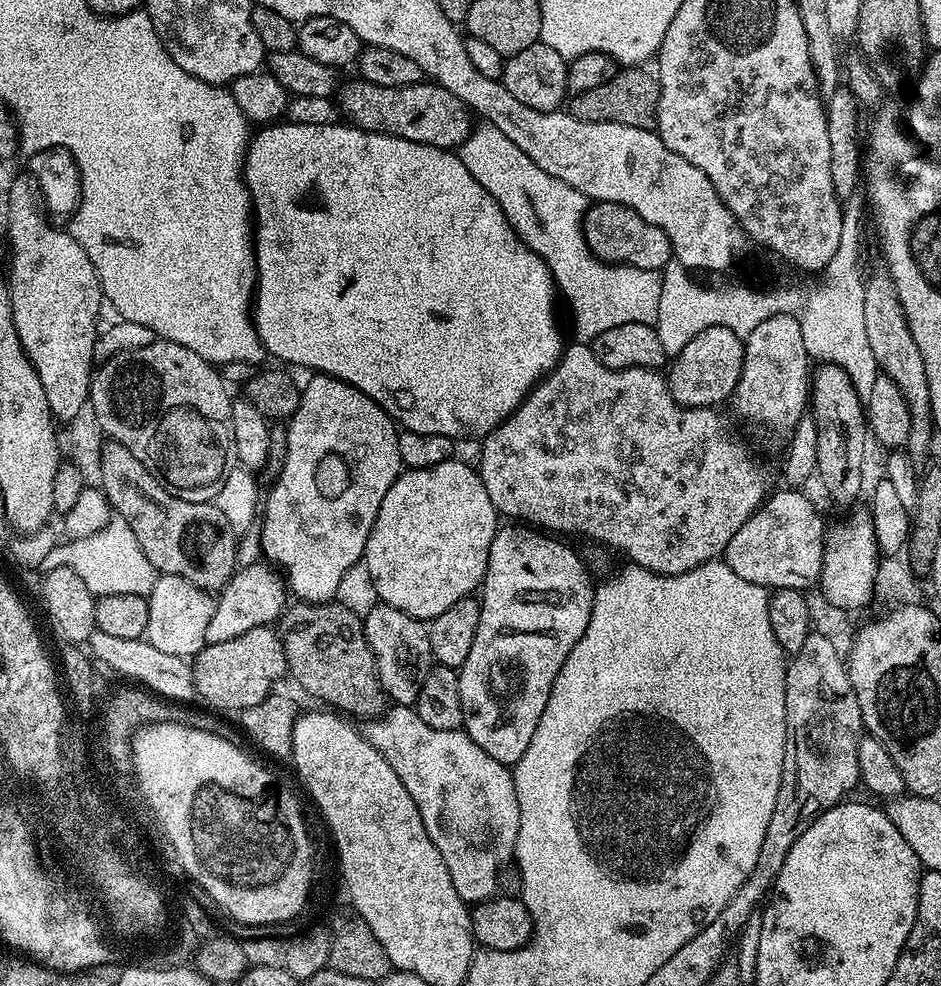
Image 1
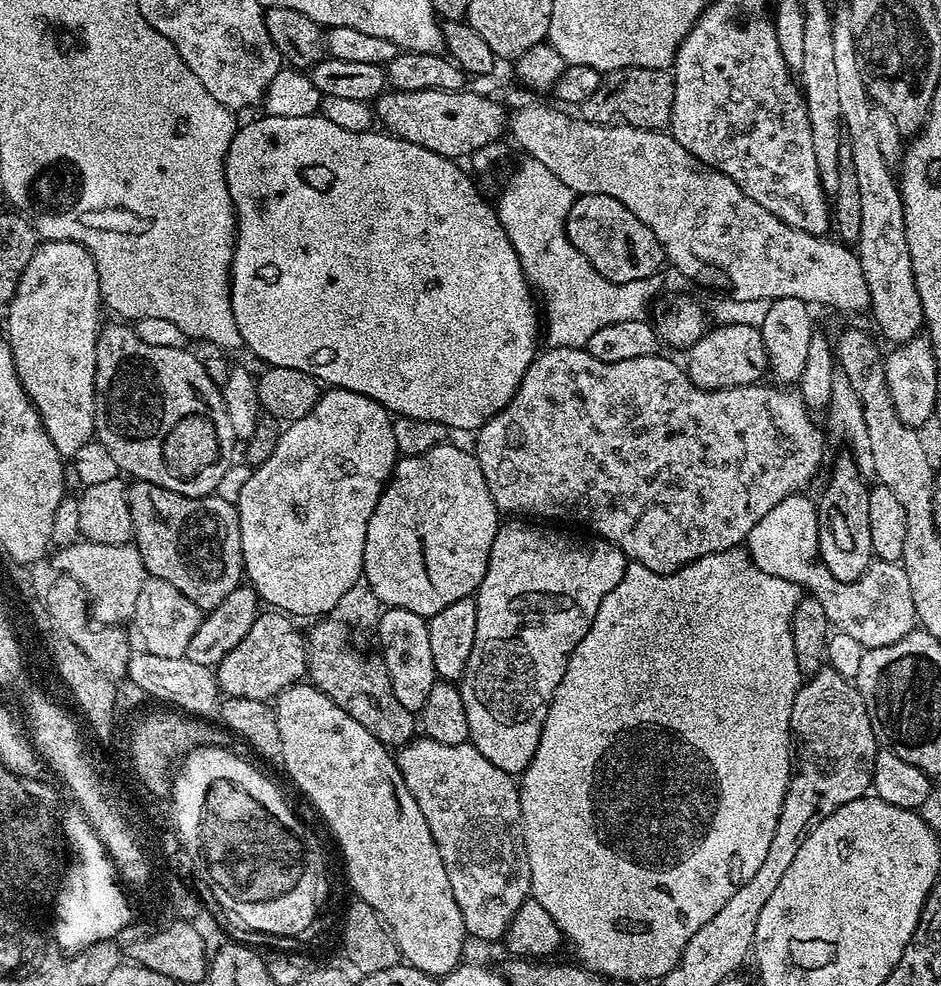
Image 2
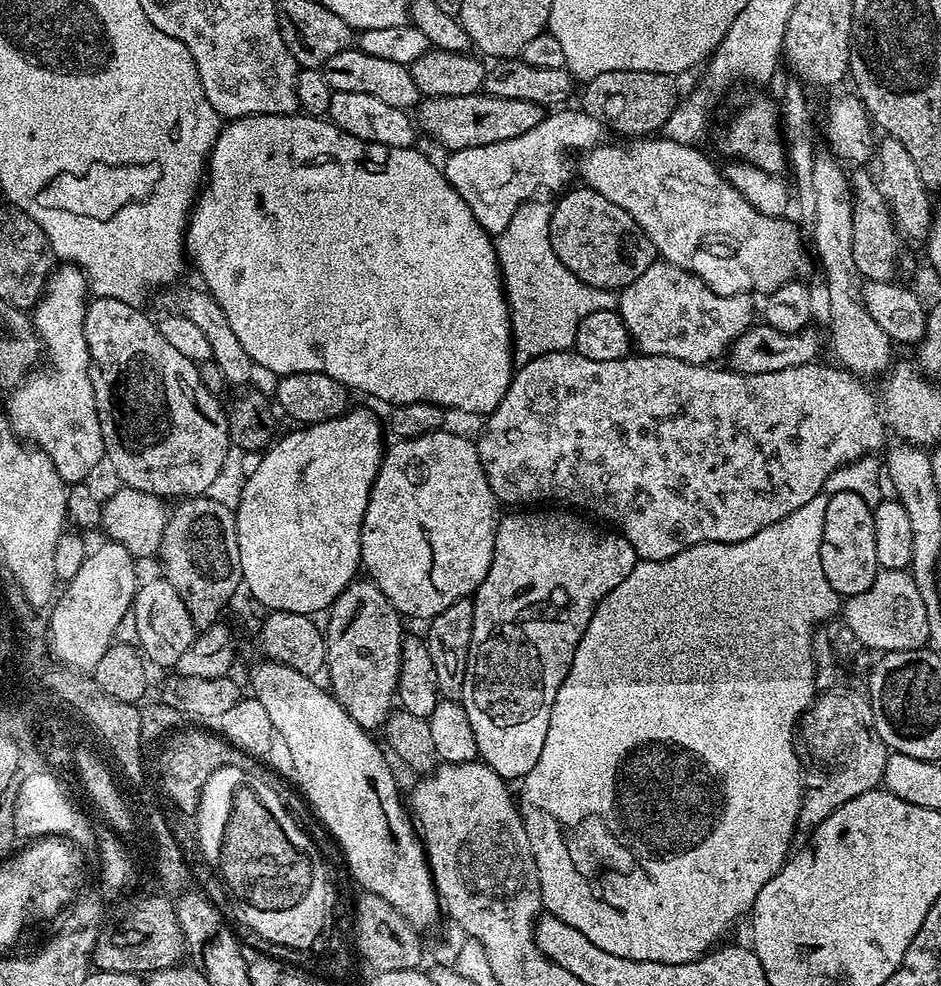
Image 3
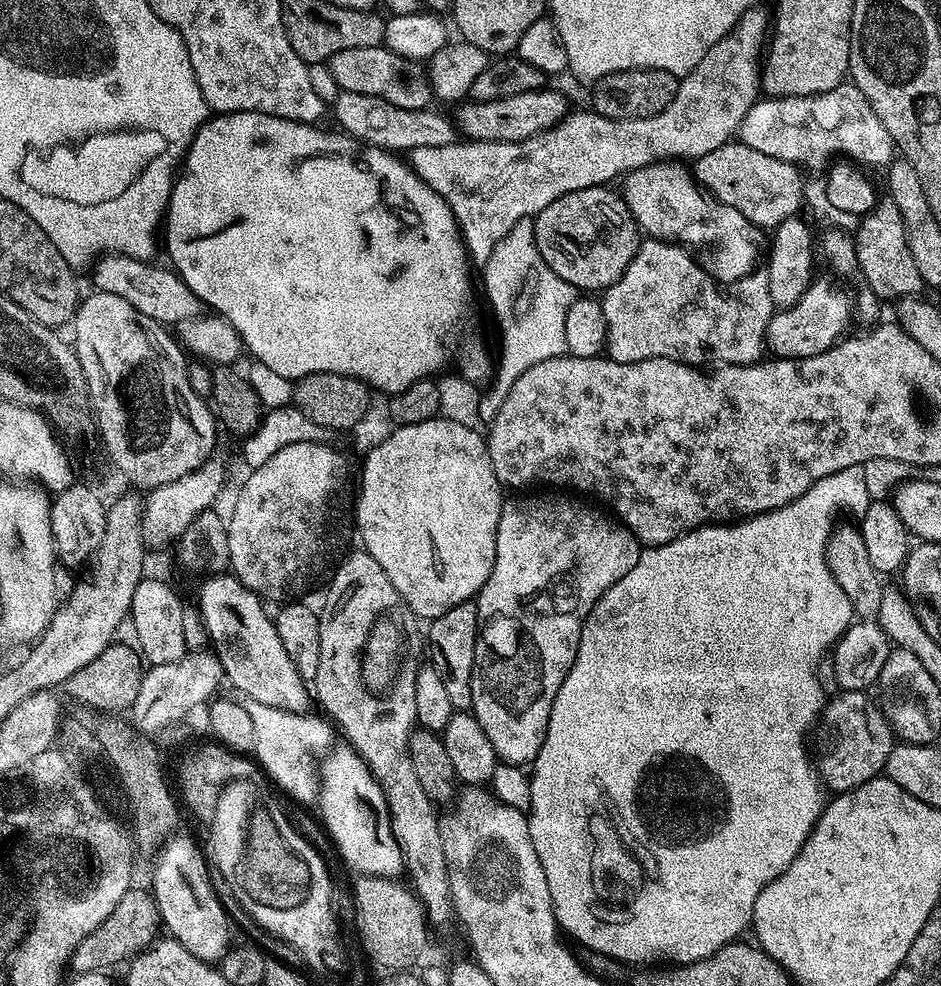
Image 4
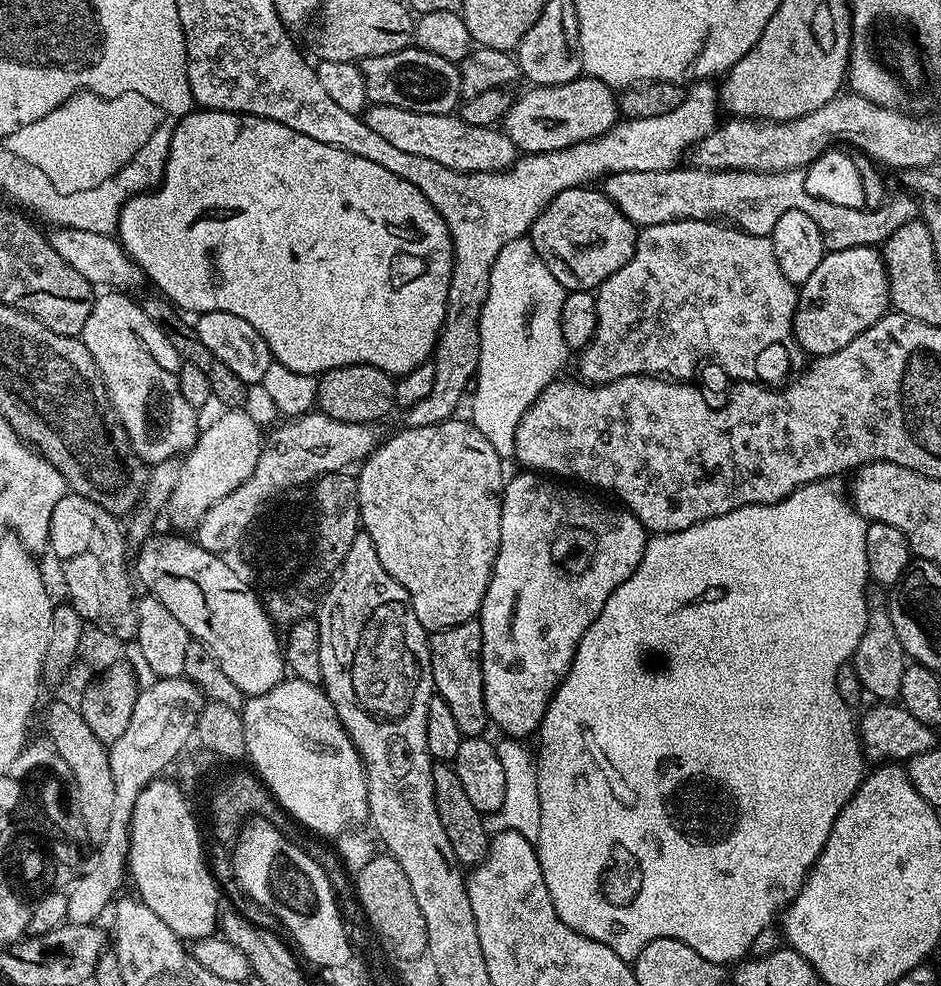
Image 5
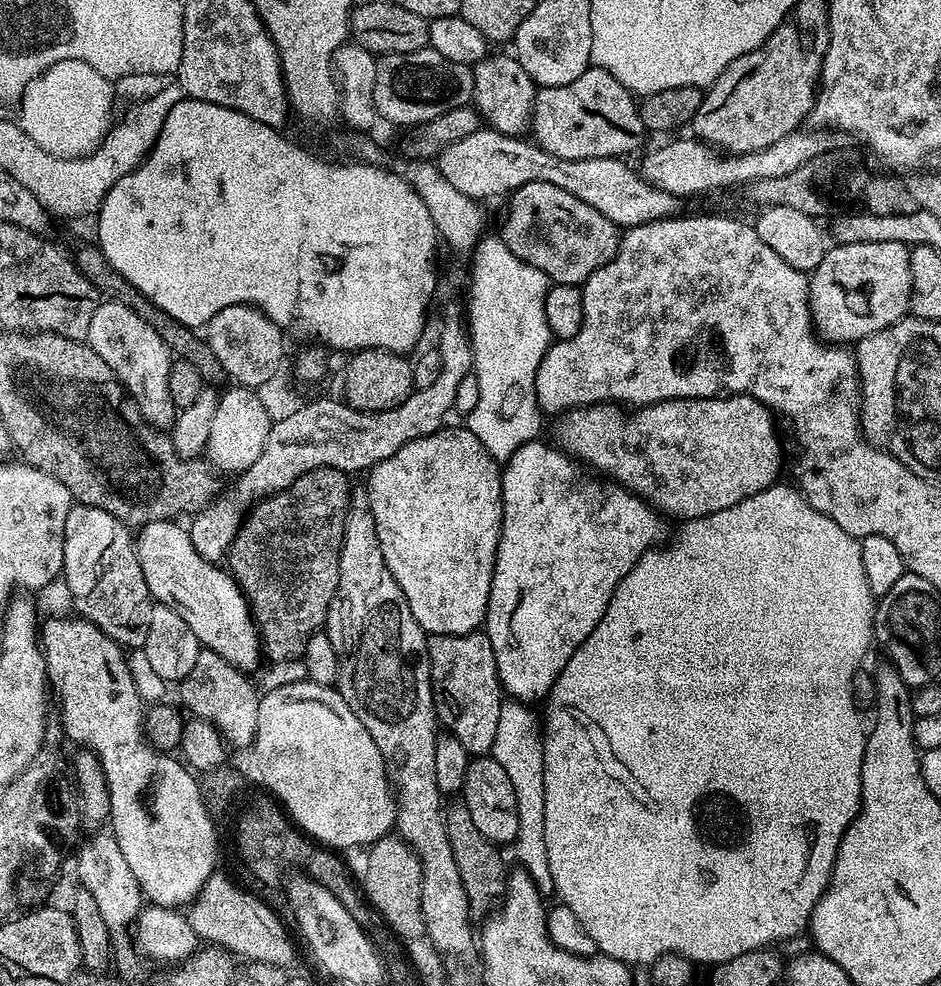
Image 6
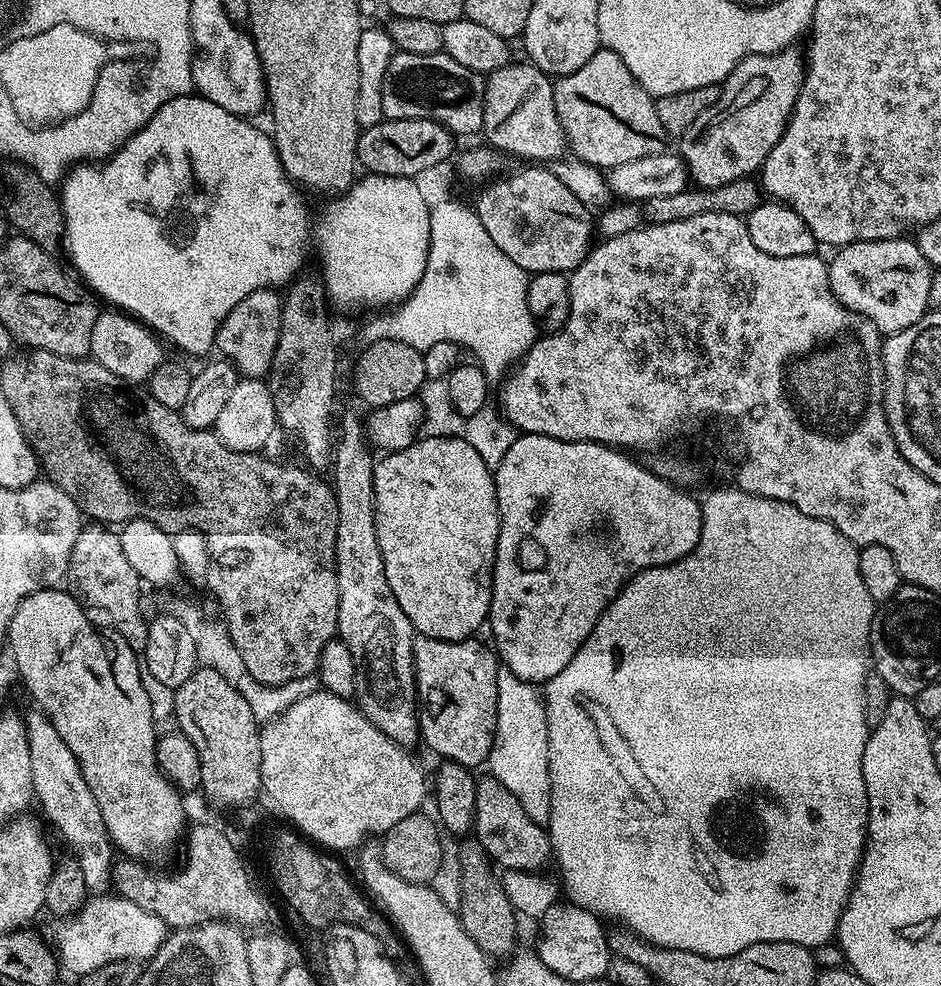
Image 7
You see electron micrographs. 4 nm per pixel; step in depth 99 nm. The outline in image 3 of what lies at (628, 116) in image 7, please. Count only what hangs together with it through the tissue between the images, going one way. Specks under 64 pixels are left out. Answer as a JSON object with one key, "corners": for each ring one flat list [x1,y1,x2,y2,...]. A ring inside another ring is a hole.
{"corners":[[487,94,463,96,462,98,442,98,429,96,421,99,418,105,418,128,421,133,433,136,448,152,466,150,474,146,490,146,494,142,506,142,510,138,518,138,518,134,526,134,526,130,534,130,538,122,543,120,546,112,543,107,534,102,522,102,518,98,496,97]]}

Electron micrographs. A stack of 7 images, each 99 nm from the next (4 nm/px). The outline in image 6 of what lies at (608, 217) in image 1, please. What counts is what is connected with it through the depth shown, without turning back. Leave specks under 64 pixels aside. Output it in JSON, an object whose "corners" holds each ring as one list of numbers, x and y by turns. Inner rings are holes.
{"corners":[[526,182,526,186,507,197,506,203,508,213,504,216,504,225,498,229,500,239,506,242,506,246,510,246,510,250,514,250,514,254,518,254,518,258,530,262,547,274,549,281,557,284,583,285,584,281,590,278,590,274,594,274,594,270,606,266,606,262,610,262,620,249,622,229,610,222,606,214,598,214,594,206,586,206,582,198,566,194,562,186,550,186,550,182]]}

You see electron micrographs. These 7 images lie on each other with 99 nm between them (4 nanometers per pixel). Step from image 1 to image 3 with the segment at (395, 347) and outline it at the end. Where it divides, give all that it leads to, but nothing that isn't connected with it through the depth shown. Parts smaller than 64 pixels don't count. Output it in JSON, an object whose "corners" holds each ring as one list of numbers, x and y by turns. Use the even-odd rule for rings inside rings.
{"corners":[[307,114,241,116,233,119,221,127,218,138,212,147,212,155,208,157,206,183,194,201,194,207,190,213,186,229,186,252,191,263,192,260,196,263,196,268,200,271,201,278,204,279,203,287,212,293,213,298,218,302,218,306,222,306,222,310,226,314,226,322,230,322,230,330,234,330,234,334,238,334,238,342,242,342,246,354,250,354,253,365,260,367,261,364,266,371,276,372,277,377,298,374,299,372,321,372,338,382,342,382,344,387,353,393,365,392,366,395,373,396,374,399,388,404,387,406,409,404,410,402,430,402,445,410,457,408,460,412,490,414,496,409,498,402,502,402,514,375,514,349,510,339,510,313,502,287,500,269,496,263,496,246,489,232,482,226,478,226,474,214,470,214,470,206,466,206,466,202,462,202,458,190,454,190,450,186,450,182,443,174,441,165,439,163,432,164,431,158,423,156,418,148,416,146,391,148,390,146,382,146,378,142,363,141,362,138,356,138,353,134,342,131,336,124,329,122,327,119]]}

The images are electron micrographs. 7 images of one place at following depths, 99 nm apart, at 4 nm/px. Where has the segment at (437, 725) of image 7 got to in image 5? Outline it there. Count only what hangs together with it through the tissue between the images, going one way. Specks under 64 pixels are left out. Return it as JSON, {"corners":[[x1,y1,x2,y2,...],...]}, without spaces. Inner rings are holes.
{"corners":[[473,618,462,622,458,626,453,628,444,628,440,632,431,633,428,637,428,649,430,650,430,658,432,659,432,682,435,688,435,691,438,693,439,699,446,702,446,706,450,706,450,714,454,714,454,722,458,722,461,733,464,736,479,736,485,730,484,727,489,727,490,721,488,719,488,711,486,710,486,702,484,701,484,683,482,682,482,630,480,629,479,619]]}

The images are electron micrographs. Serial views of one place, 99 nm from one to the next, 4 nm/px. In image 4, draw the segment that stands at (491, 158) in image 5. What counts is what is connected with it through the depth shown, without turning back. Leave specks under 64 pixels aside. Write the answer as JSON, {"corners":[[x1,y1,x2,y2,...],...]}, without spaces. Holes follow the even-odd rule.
{"corners":[[354,91,341,92,332,106,337,124,347,135,364,144,381,148,393,154,407,154,418,146,446,147,455,143,458,132,455,123,433,109,405,110,394,106,384,98,357,94]]}

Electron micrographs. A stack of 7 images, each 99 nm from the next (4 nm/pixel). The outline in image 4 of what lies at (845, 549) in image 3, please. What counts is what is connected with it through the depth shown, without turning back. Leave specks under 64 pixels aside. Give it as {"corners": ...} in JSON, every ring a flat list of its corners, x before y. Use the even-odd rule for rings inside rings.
{"corners":[[855,527,844,528,837,533,829,541,829,564,832,568,836,581,842,590,846,590,846,598,850,598,855,615,859,617,853,622,848,631,840,637,834,648,834,656,836,652,836,668,840,672,845,672,844,680,848,683,847,687,852,690,868,690,868,687,875,685,880,679,880,675,884,673,884,667,888,661,888,656,894,651,894,645,889,640,888,635,884,632,884,627,880,623,880,607,884,601,884,593,886,585,884,585,885,577,878,571,874,570,874,562,870,562,870,554,866,550,866,542,860,537,859,531]]}

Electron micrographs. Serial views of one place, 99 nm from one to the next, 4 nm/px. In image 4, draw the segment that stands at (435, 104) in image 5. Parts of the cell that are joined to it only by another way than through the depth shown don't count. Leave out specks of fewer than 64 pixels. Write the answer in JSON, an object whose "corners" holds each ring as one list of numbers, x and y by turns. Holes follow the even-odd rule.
{"corners":[[383,46,379,48,359,48,358,50,344,50,334,54,326,61,330,74,338,82,341,92,354,91,371,97,384,98,394,106,405,110,427,109,434,100,432,79,428,76,428,69,419,60,402,58]]}

